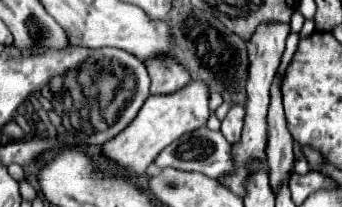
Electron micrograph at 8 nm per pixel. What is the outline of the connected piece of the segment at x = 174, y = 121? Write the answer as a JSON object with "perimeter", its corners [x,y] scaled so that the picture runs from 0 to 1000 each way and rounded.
{"perimeter":[[[556,391],[544,430],[520,430],[515,449],[497,459],[439,459],[415,507],[409,546],[398,556],[398,575],[333,671],[298,700],[298,739],[345,778],[345,797],[386,816],[392,836],[421,836],[480,710],[491,710],[526,652],[573,633],[602,604],[614,565],[608,469],[614,469],[614,430],[608,411],[596,411],[596,391]]]}

